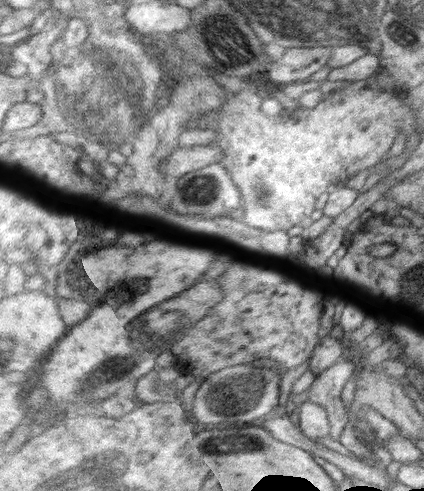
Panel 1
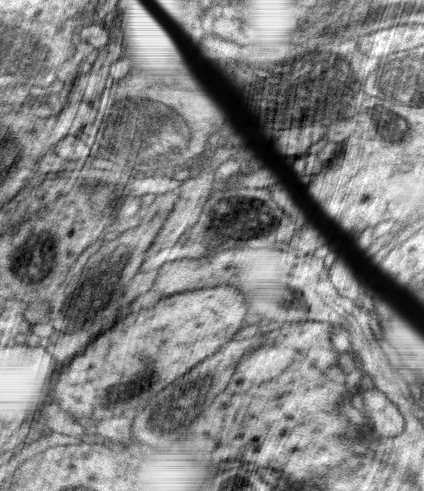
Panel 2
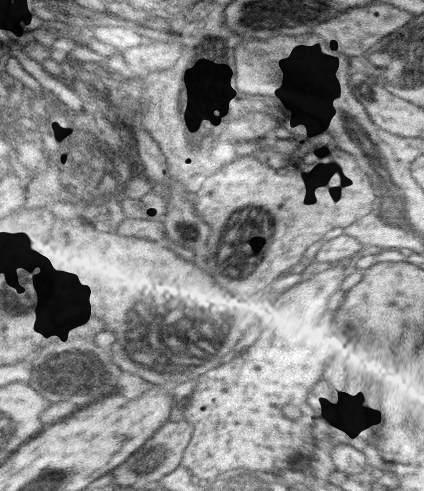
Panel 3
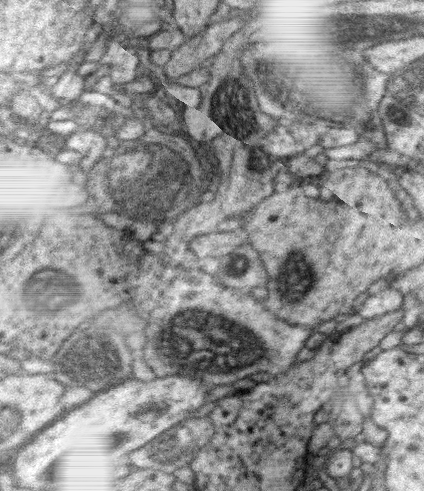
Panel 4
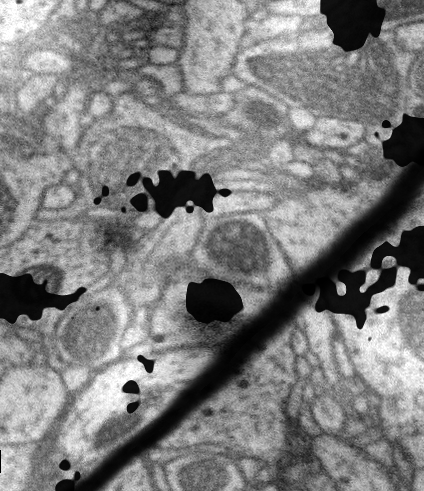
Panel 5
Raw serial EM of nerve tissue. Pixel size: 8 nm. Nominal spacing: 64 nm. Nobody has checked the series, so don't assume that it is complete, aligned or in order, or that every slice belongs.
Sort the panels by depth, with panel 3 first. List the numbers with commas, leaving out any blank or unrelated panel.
3, 4, 1, 5, 2

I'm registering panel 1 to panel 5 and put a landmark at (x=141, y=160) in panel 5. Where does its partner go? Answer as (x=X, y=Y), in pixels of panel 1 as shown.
(x=108, y=84)

